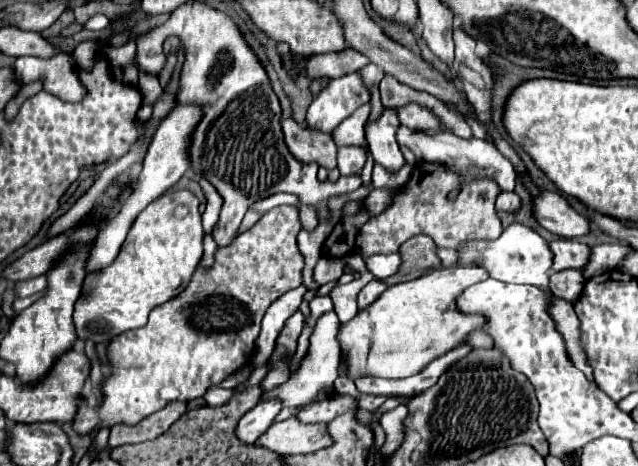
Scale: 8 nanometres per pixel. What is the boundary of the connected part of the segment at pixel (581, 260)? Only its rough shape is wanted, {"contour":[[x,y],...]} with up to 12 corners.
{"contour":[[553,240],[551,270],[583,270],[589,246],[577,240]]}

